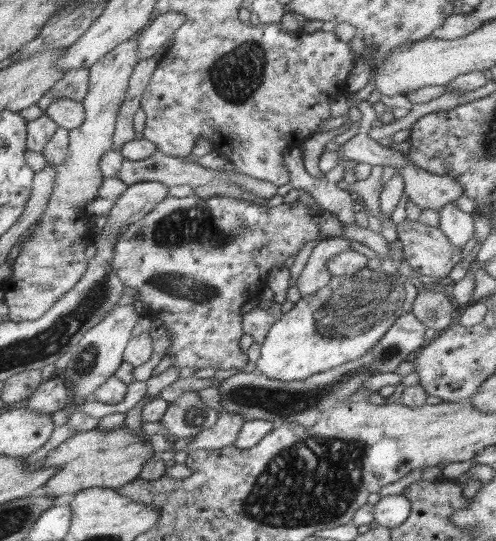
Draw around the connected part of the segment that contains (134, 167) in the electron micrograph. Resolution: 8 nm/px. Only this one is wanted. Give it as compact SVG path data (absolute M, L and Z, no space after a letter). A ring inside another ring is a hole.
M157 150L150 158L144 160L123 159L115 177L128 185L156 181L168 185L169 188L180 184L188 184L195 188L221 176L220 172L212 172L192 159L168 156Z

